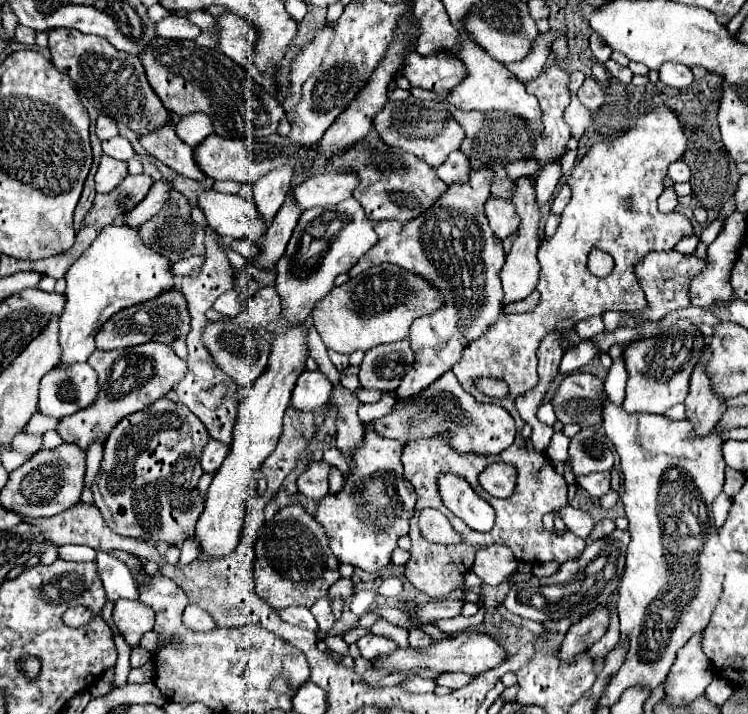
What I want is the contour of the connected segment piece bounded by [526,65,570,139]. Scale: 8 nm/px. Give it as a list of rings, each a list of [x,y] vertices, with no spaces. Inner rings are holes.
[[[560,65],[546,67],[538,79],[526,83],[528,93],[536,95],[542,109],[544,133],[550,139],[558,139],[558,117],[562,117],[564,109],[570,103],[570,93],[566,89],[568,71]]]

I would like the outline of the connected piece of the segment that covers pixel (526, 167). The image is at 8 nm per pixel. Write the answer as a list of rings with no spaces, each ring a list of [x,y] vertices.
[[[510,161],[506,165],[506,175],[510,179],[518,179],[520,175],[526,175],[526,173],[532,173],[534,175],[539,169],[538,161]]]

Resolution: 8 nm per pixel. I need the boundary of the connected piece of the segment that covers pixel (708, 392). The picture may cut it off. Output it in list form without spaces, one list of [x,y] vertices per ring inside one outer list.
[[[696,369],[690,377],[690,393],[686,397],[686,419],[694,423],[698,435],[710,433],[716,427],[724,411],[728,409],[726,401],[720,401],[716,393],[712,393],[712,385],[708,385],[708,377],[704,377],[704,369]]]

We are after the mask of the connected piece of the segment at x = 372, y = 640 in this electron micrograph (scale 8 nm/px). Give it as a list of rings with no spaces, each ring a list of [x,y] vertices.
[[[364,635],[356,641],[358,649],[360,649],[360,655],[366,657],[366,659],[372,659],[372,657],[384,657],[384,653],[392,653],[392,649],[396,649],[396,641],[388,639],[388,637],[380,637],[380,635]]]

